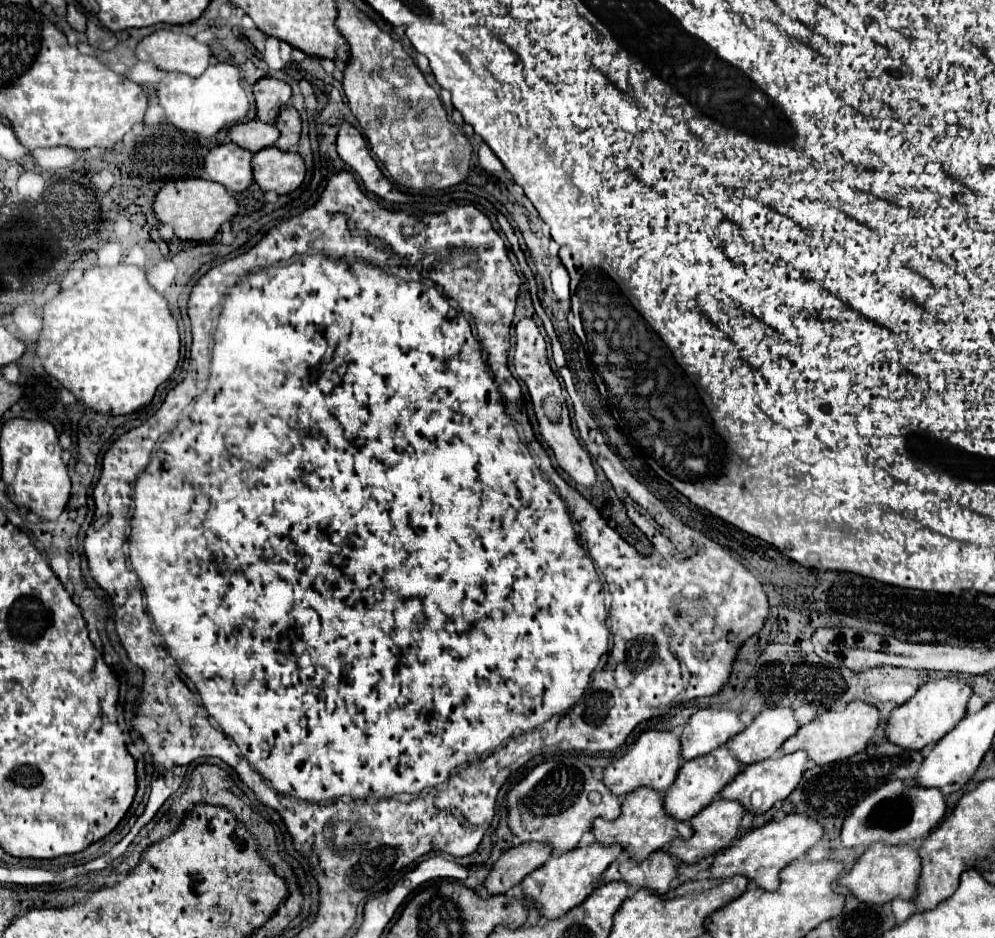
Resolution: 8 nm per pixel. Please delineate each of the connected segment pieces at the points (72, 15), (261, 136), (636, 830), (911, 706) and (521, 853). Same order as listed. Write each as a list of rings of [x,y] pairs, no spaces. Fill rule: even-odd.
[[[68,6],[68,24],[76,30],[76,32],[84,32],[86,30],[86,18],[84,18],[84,14],[82,12],[78,12],[76,10],[76,6]]]
[[[252,120],[246,124],[236,124],[230,128],[230,140],[236,142],[238,146],[250,150],[250,152],[258,152],[262,148],[274,146],[278,140],[278,128],[260,120]]]
[[[638,788],[638,790],[630,792],[622,800],[622,814],[616,820],[596,818],[592,830],[596,834],[596,842],[600,842],[604,846],[620,844],[620,846],[624,846],[628,856],[636,858],[638,862],[656,850],[664,850],[674,838],[690,838],[692,836],[690,822],[676,820],[674,816],[670,816],[664,808],[662,794],[654,788]]]
[[[940,678],[924,684],[908,702],[898,706],[888,720],[888,740],[896,742],[908,750],[922,750],[928,744],[938,742],[948,730],[952,730],[964,716],[966,706],[972,696],[970,684],[966,684],[960,678]]]
[[[528,842],[520,844],[516,848],[510,848],[506,854],[500,856],[500,860],[494,864],[492,872],[486,878],[486,890],[490,894],[504,894],[506,890],[520,884],[530,872],[540,868],[550,858],[552,846],[540,844],[540,842]]]

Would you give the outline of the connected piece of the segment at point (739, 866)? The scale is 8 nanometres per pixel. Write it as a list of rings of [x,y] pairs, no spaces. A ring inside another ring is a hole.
[[[786,814],[782,820],[772,820],[756,830],[750,830],[740,840],[736,840],[728,850],[716,856],[712,864],[712,876],[730,878],[736,874],[744,874],[760,888],[776,890],[780,886],[780,870],[786,868],[796,858],[806,856],[806,852],[822,838],[822,834],[824,826],[816,818],[808,814]]]

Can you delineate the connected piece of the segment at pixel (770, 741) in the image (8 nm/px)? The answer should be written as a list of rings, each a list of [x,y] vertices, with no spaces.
[[[772,706],[764,708],[754,722],[740,734],[730,738],[728,748],[744,764],[754,764],[778,754],[782,744],[798,732],[800,724],[792,708]]]

